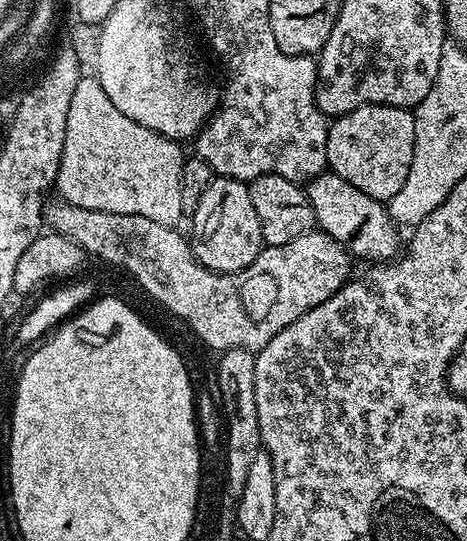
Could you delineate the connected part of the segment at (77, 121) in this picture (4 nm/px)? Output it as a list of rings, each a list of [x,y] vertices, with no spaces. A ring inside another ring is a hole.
[[[81,77],[74,88],[74,98],[70,101],[70,117],[66,117],[66,145],[62,149],[60,172],[56,178],[55,190],[65,203],[82,209],[94,209],[106,213],[126,213],[158,221],[158,225],[176,227],[179,219],[186,215],[182,205],[182,169],[186,152],[175,139],[168,139],[138,121],[130,121],[102,89],[99,79]]]

